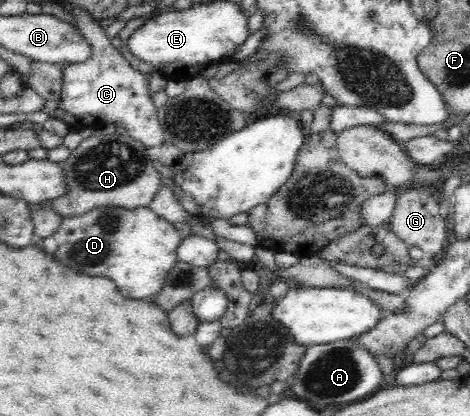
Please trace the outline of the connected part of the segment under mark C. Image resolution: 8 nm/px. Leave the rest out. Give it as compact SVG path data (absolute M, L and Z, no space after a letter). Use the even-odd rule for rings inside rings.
M81 16L79 18L80 33L92 46L89 60L80 63L70 63L61 73L61 92L54 99L45 99L40 109L47 118L63 120L69 124L69 116L79 116L81 124L86 129L99 128L105 122L117 122L127 128L131 138L139 141L145 147L161 146L164 134L160 129L158 112L153 108L151 100L145 96L145 77L139 71L133 70L127 60L112 47L111 41L104 35L103 27L97 25L97 20Z

